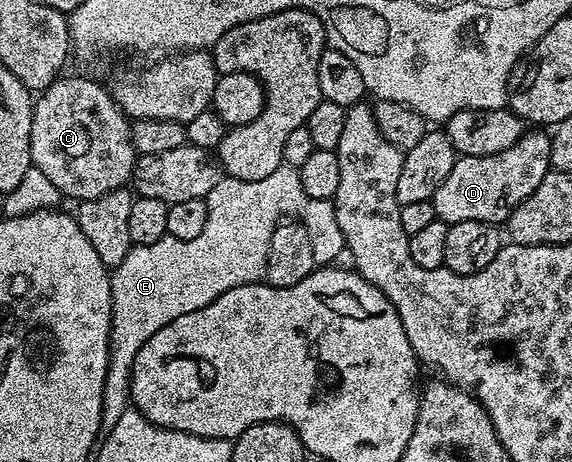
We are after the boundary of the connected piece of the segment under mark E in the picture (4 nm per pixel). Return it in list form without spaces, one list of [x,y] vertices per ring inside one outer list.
[[[282,164],[276,171],[272,171],[272,175],[264,175],[264,179],[256,179],[255,181],[245,181],[244,179],[236,179],[235,177],[223,176],[221,181],[216,183],[210,194],[206,197],[206,206],[208,207],[208,223],[204,223],[204,231],[200,231],[200,235],[196,235],[196,239],[176,239],[169,235],[156,239],[156,243],[148,243],[147,245],[134,245],[128,255],[124,255],[124,259],[118,265],[113,266],[110,274],[110,290],[112,291],[112,323],[110,324],[110,362],[108,363],[108,375],[104,379],[104,395],[102,396],[102,423],[103,426],[109,427],[115,425],[120,419],[120,415],[124,415],[126,409],[131,408],[130,399],[130,372],[132,371],[132,363],[136,359],[136,355],[140,351],[140,347],[144,347],[144,343],[148,343],[148,339],[152,339],[152,335],[156,335],[156,331],[160,331],[160,327],[164,327],[168,323],[172,323],[172,319],[180,319],[180,315],[188,315],[188,311],[200,311],[200,307],[208,307],[208,303],[212,303],[212,299],[220,299],[220,295],[224,295],[224,291],[232,291],[232,287],[244,287],[245,285],[257,285],[265,278],[266,275],[266,256],[268,255],[268,243],[272,243],[272,231],[278,225],[279,221],[287,217],[301,221],[302,226],[310,232],[310,238],[314,244],[314,259],[319,266],[330,267],[335,264],[334,261],[346,249],[346,240],[344,239],[344,231],[340,231],[340,223],[336,223],[336,211],[334,210],[333,200],[325,201],[324,199],[312,199],[304,191],[304,187],[300,183],[300,175],[298,170],[292,168],[291,165]]]

